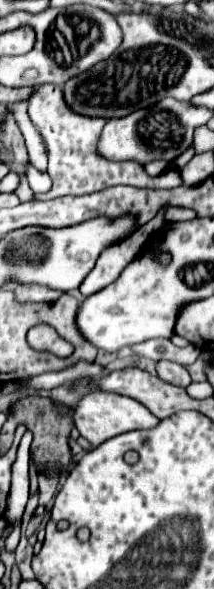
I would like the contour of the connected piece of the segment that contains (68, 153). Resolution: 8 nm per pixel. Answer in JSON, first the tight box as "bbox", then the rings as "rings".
{"bbox":[28,85,182,201],"rings":[[[44,85],[34,87],[32,95],[28,99],[28,115],[32,123],[38,127],[40,135],[46,141],[46,147],[50,149],[50,161],[48,161],[48,173],[52,179],[52,187],[46,193],[36,193],[34,199],[48,201],[64,195],[88,195],[94,191],[102,191],[114,185],[130,185],[138,189],[172,189],[176,185],[182,185],[180,173],[170,169],[158,177],[148,177],[144,167],[140,163],[110,163],[94,153],[94,147],[98,143],[98,135],[106,123],[106,119],[92,119],[84,115],[76,115],[70,111],[62,97],[62,87],[56,85]]]}

